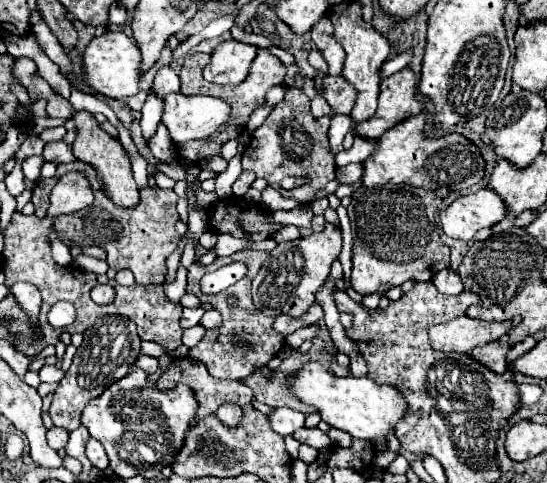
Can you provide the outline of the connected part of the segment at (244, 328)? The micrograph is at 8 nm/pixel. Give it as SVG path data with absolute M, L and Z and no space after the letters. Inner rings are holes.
M246 249L246 251L238 251L230 257L218 257L212 265L190 265L188 267L188 293L194 293L200 301L206 301L212 305L212 309L216 309L220 315L222 315L222 325L218 329L208 329L204 333L204 337L200 340L200 343L188 353L192 359L198 359L202 363L206 363L208 371L212 377L220 377L220 379L244 379L248 377L256 367L264 367L282 347L284 347L284 337L280 337L274 329L272 329L272 321L270 317L262 315L254 303L252 303L252 297L250 297L250 283L252 279L256 277L262 261L266 259L266 251L254 251L254 249ZM228 259L240 259L248 265L248 273L244 275L244 279L240 279L238 283L230 285L226 291L218 293L218 295L200 295L200 279L202 275L218 269L220 265L226 265ZM228 295L236 295L238 297L238 305L236 307L228 307L226 299ZM236 341L244 341L250 345L250 349L236 349L234 343Z

